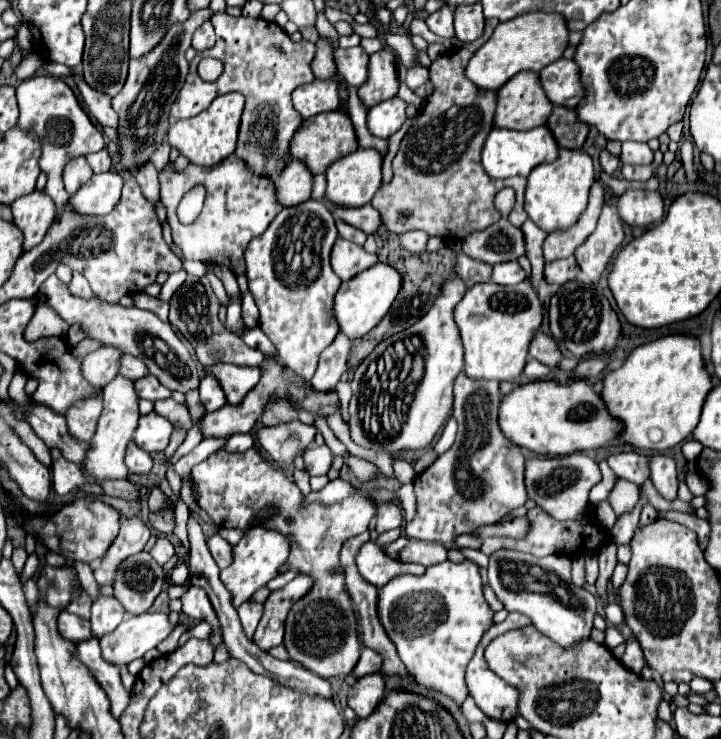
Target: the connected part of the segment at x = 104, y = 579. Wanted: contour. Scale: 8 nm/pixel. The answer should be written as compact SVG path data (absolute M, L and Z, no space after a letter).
M123 518L117 538L113 540L107 554L101 558L101 564L95 570L95 580L101 586L111 586L111 580L115 580L115 572L119 570L119 564L123 564L127 556L133 556L135 552L143 550L149 536L151 530L143 520Z

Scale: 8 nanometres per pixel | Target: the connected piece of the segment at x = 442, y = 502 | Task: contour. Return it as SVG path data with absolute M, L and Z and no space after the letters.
M461 374L455 382L453 418L459 424L453 446L441 454L423 474L415 478L417 516L405 526L409 540L439 542L451 546L455 536L475 532L483 524L493 524L509 510L527 500L523 484L525 456L517 444L511 444L499 428L501 392L495 380L471 380Z

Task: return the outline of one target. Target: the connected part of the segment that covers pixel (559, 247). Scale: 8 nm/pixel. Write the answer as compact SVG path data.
M593 184L591 188L591 196L589 196L589 206L585 210L585 214L579 218L579 222L565 230L565 232L553 232L547 236L545 244L543 244L543 258L545 264L571 256L575 252L575 248L595 230L597 218L599 218L599 210L605 202L605 194L603 194L603 186L601 184Z

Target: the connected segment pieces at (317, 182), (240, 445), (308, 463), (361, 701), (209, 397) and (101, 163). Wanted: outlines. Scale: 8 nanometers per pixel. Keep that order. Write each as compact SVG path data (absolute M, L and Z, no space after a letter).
M325 174L314 176L311 197L313 199L320 200L325 195L326 186L327 181Z
M235 434L225 442L223 450L225 452L243 452L243 450L249 450L253 444L255 444L255 440L251 434Z
M327 444L323 446L313 446L303 454L305 460L305 470L311 476L319 476L319 474L327 474L333 462L333 452L329 450Z
M369 674L359 678L351 688L349 688L349 708L355 710L359 718L367 718L383 700L385 696L385 680L381 674Z
M205 376L199 384L199 396L201 396L201 404L205 406L205 410L219 410L227 404L225 396L223 396L223 390L219 388L217 380L211 378L211 376Z
M99 150L91 156L87 156L87 162L89 162L89 166L93 168L95 174L103 174L103 172L111 170L111 158L109 158L107 150Z

